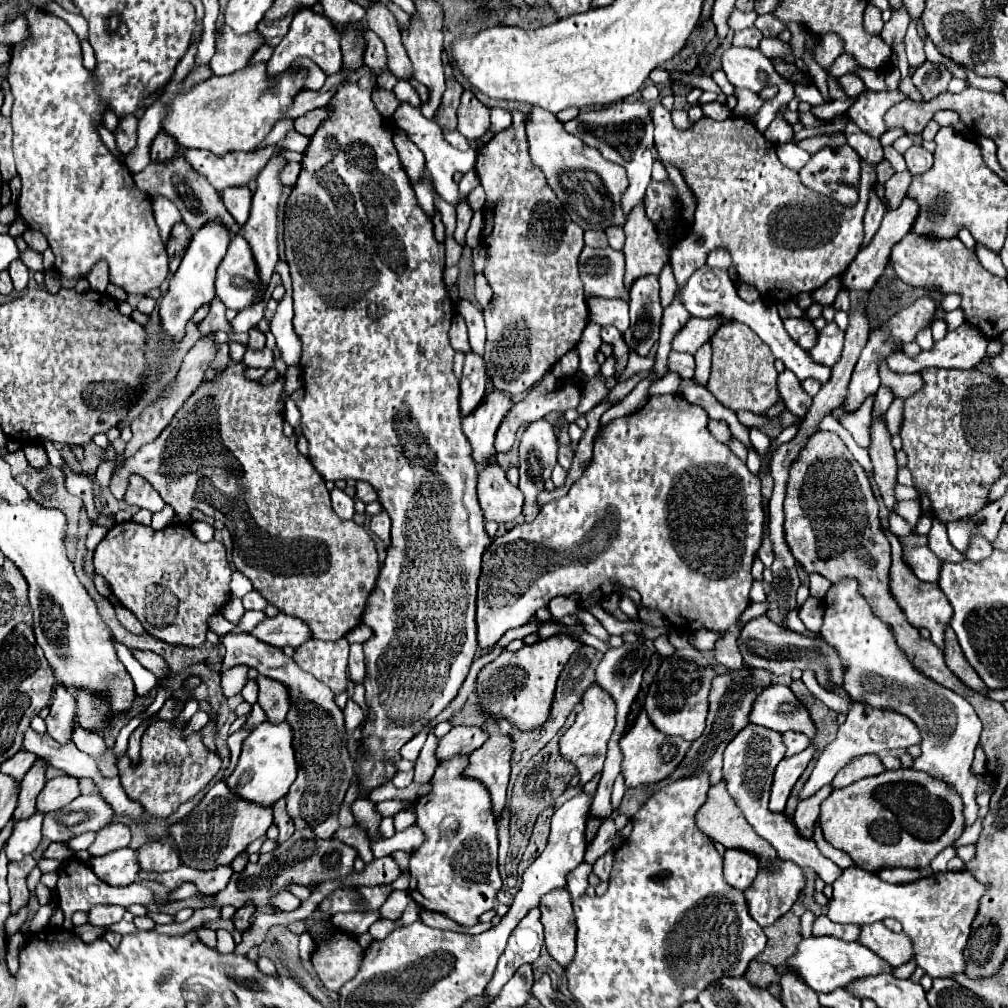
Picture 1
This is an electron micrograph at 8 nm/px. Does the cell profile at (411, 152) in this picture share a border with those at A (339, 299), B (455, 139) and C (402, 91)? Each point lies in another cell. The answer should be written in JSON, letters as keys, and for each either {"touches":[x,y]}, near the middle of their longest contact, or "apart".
{"A":{"touches":[400,160]},"B":"apart","C":"apart"}

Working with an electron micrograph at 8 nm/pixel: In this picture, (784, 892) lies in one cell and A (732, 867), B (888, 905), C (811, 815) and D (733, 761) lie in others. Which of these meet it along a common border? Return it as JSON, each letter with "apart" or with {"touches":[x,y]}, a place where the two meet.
{"A":{"touches":[752,880]},"B":"apart","C":"apart","D":{"touches":[790,861]}}

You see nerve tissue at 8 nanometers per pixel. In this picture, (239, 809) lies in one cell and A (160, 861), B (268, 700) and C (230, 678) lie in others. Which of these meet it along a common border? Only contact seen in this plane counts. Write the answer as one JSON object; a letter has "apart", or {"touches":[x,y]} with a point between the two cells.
{"A":{"touches":[176,849]},"B":"apart","C":"apart"}

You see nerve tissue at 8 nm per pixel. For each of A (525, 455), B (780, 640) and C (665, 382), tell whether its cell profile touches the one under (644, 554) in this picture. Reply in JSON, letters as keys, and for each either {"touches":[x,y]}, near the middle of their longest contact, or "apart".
{"A":{"touches":[534,518]},"B":{"touches":[740,650]},"C":{"touches":[663,394]}}

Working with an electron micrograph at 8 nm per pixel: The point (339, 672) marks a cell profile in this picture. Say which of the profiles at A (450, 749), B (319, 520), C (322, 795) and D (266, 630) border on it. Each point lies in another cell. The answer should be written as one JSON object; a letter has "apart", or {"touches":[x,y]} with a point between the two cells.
{"A":"apart","B":{"touches":[327,640]},"C":{"touches":[312,676]},"D":{"touches":[302,642]}}

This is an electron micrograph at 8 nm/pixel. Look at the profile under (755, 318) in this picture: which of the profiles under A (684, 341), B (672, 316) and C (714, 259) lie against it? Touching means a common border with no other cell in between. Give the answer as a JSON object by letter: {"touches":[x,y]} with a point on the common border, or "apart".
{"A":{"touches":[708,317]},"B":{"touches":[682,305]},"C":{"touches":[715,267]}}

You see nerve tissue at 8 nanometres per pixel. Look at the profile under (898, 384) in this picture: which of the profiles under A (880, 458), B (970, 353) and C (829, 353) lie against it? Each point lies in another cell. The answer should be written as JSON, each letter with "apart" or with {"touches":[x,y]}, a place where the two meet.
{"A":"apart","B":{"touches":[898,372]},"C":"apart"}

